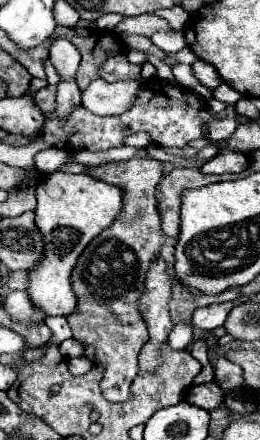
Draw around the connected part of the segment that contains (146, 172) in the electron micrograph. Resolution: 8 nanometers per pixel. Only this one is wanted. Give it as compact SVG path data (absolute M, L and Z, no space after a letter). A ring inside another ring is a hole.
M130 158L124 162L96 166L90 172L90 176L96 180L120 186L124 198L120 214L88 244L72 272L72 288L80 306L78 312L68 316L68 324L74 332L74 338L86 344L84 356L96 364L104 364L106 374L100 382L100 388L104 398L114 403L129 400L130 386L138 368L138 354L148 342L148 328L136 308L136 302L144 292L146 270L166 242L154 198L156 186L162 180L162 168L164 166L156 160Z

